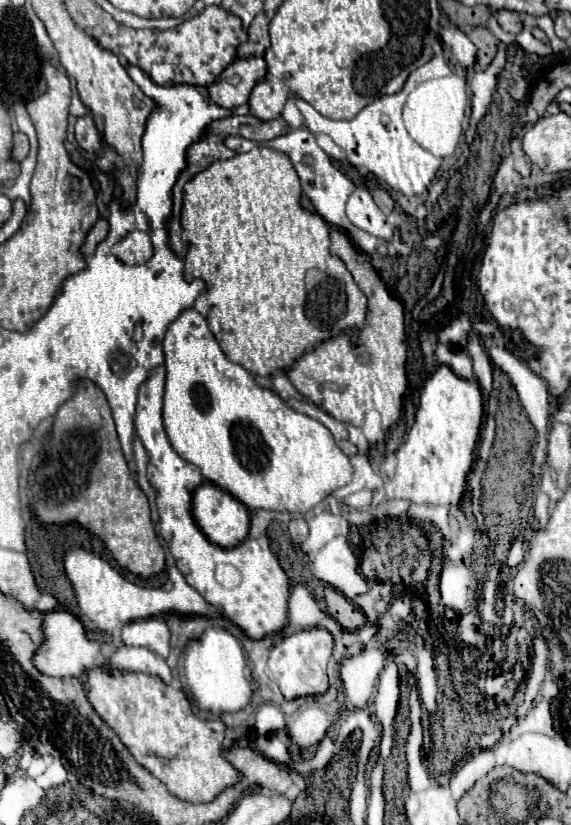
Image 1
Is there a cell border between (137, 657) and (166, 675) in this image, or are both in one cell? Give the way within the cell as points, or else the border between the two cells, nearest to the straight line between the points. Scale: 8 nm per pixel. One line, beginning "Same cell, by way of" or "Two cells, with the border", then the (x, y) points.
Same cell, by way of (162, 669)

